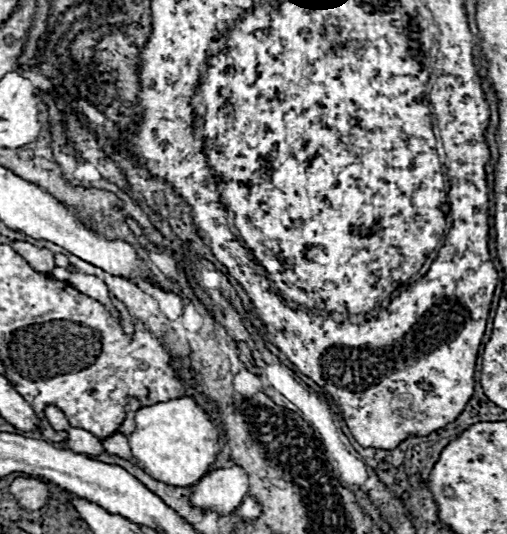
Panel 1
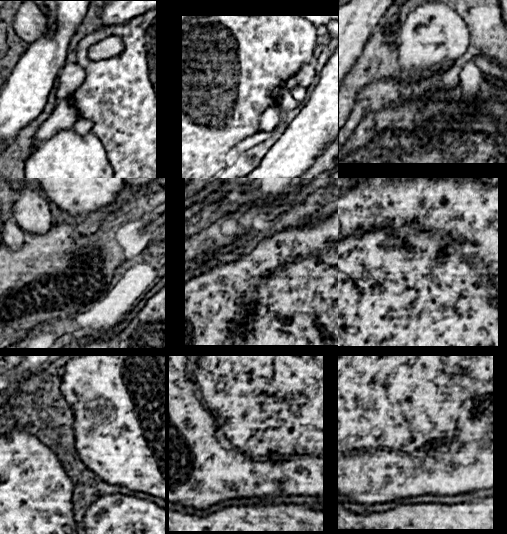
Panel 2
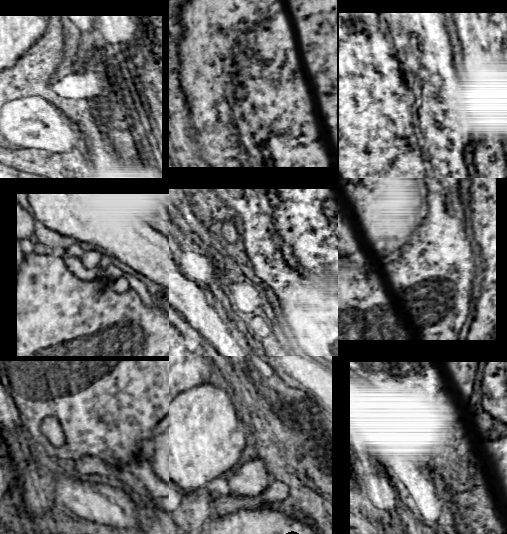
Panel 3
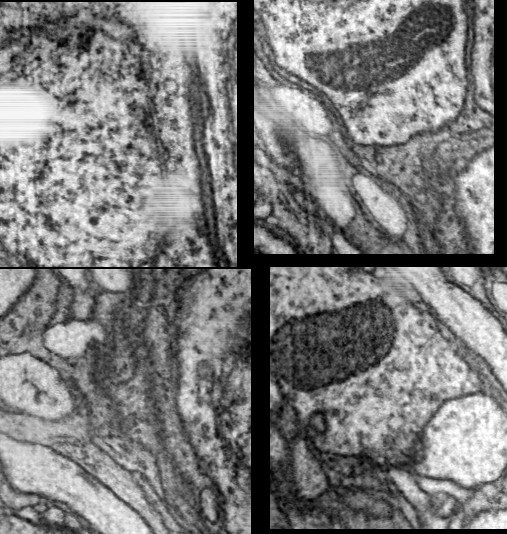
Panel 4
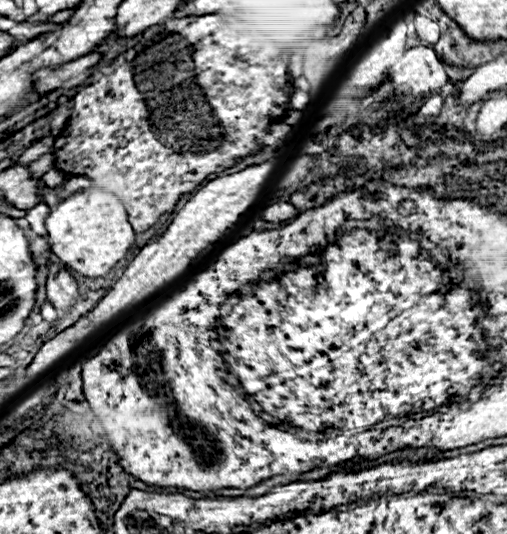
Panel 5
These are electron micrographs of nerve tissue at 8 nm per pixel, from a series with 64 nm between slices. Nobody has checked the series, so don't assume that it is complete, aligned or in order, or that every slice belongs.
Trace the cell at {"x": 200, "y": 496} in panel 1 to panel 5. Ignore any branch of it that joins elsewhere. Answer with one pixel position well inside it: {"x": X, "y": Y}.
{"x": 60, "y": 286}

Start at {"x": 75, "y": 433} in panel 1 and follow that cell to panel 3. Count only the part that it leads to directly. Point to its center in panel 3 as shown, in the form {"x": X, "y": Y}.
{"x": 88, "y": 465}

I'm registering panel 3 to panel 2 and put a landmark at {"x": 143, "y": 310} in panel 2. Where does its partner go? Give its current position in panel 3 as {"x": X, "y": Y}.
{"x": 320, "y": 357}

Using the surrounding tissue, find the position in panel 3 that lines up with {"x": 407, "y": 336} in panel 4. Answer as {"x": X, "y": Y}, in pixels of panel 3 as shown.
{"x": 166, "y": 341}

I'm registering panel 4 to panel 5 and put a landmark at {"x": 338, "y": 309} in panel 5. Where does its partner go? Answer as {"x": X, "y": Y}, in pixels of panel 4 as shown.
{"x": 25, "y": 174}

